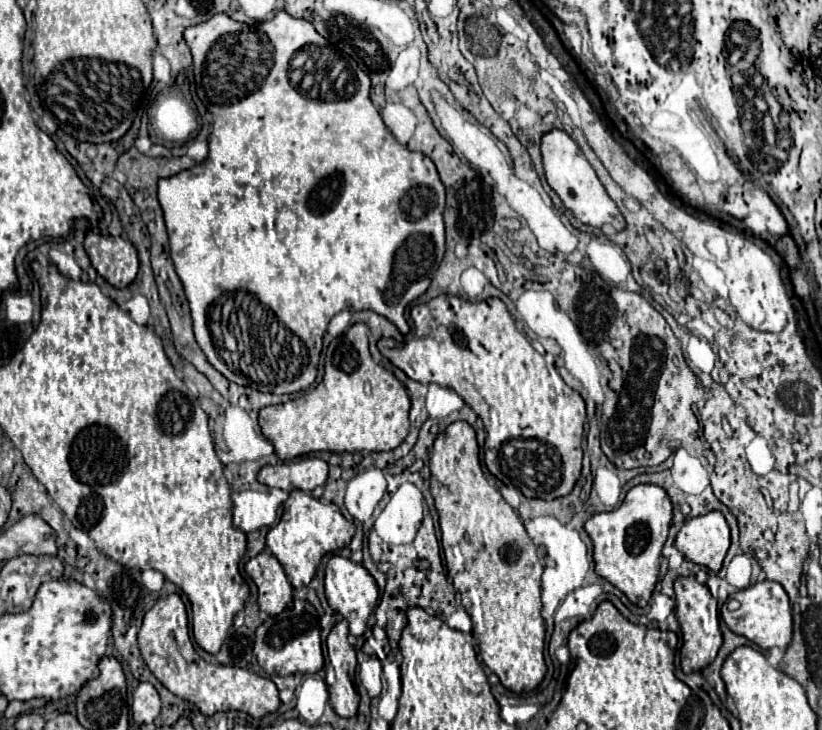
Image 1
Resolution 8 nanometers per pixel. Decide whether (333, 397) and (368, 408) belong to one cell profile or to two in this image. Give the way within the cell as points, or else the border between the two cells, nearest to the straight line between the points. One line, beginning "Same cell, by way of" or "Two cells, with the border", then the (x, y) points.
Same cell, by way of (339, 387), (366, 402)

